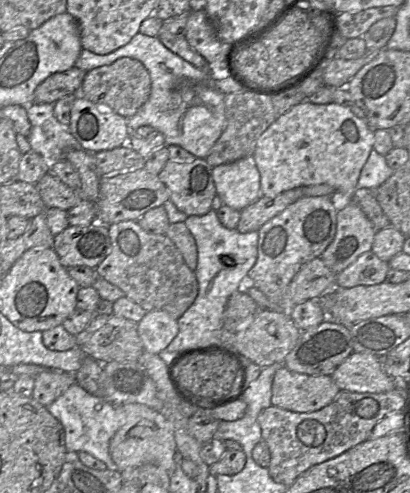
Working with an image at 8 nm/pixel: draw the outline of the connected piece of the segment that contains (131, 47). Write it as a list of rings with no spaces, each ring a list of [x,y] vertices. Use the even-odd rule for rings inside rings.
[[[140,32],[125,46],[106,55],[82,49],[74,67],[87,73],[110,65],[122,57],[140,61],[151,78],[148,100],[132,117],[127,118],[130,132],[133,133],[140,126],[151,126],[164,135],[166,145],[178,145],[196,158],[205,159],[226,127],[225,95],[205,84],[209,79],[209,70],[193,66],[166,48],[158,37],[146,36]]]

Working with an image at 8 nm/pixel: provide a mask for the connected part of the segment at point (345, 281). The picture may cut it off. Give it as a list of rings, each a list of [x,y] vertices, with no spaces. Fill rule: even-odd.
[[[368,251],[337,275],[336,287],[353,288],[380,284],[386,281],[389,270],[388,262]]]

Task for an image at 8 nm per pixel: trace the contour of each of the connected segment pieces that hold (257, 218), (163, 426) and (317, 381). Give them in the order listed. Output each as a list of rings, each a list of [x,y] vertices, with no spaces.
[[[302,187],[285,191],[274,198],[261,196],[240,211],[240,219],[235,229],[240,233],[258,231],[262,225],[301,197],[303,197]]]
[[[139,403],[124,404],[125,421],[109,443],[109,454],[122,472],[129,467],[154,464],[164,468],[170,477],[175,469],[176,443],[170,421],[159,411]]]
[[[281,366],[274,374],[271,404],[282,409],[306,413],[330,404],[340,392],[329,375],[307,375]]]

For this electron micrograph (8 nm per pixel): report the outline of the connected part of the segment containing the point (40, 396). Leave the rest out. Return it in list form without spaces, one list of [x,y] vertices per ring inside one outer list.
[[[45,371],[35,377],[32,398],[44,406],[49,406],[74,383],[74,374]]]

